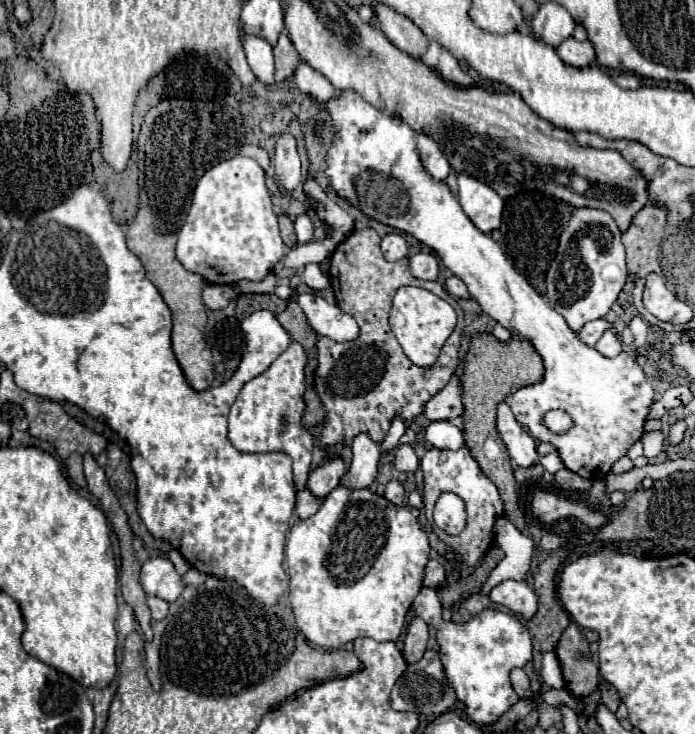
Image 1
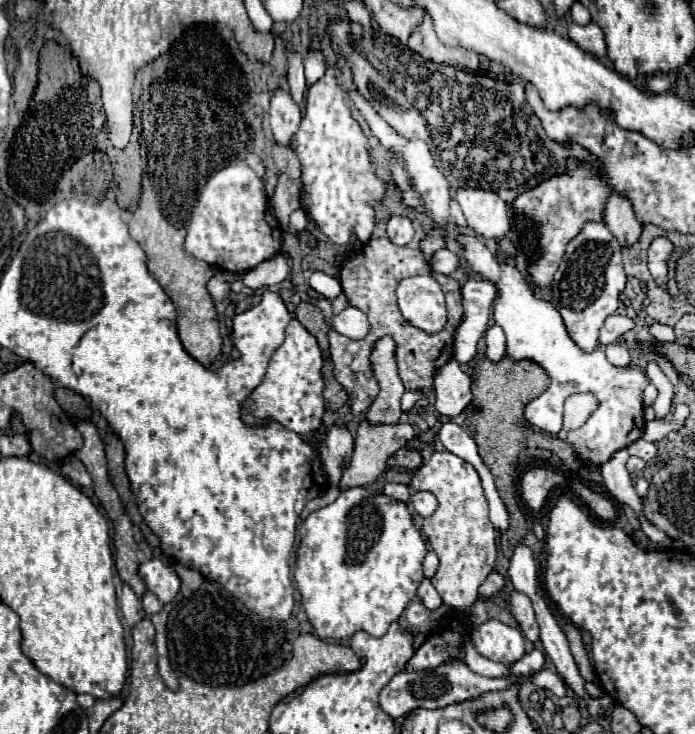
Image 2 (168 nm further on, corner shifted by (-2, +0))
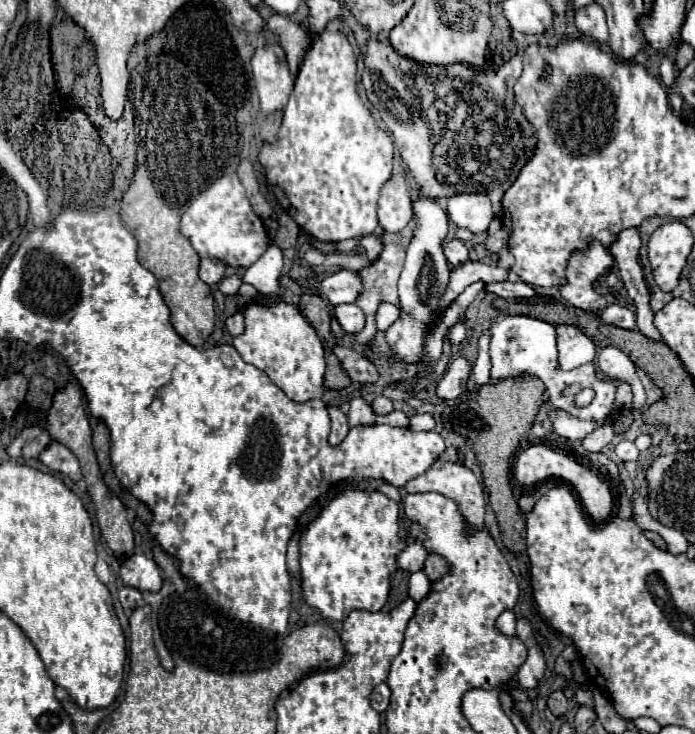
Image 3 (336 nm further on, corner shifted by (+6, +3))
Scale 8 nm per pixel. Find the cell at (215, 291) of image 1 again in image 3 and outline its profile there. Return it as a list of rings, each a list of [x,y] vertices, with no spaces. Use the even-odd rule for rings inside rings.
[[[204,257],[204,259],[200,261],[200,279],[202,279],[204,283],[208,283],[208,285],[216,285],[216,283],[222,279],[224,269],[226,269],[226,265],[224,265],[222,261]]]

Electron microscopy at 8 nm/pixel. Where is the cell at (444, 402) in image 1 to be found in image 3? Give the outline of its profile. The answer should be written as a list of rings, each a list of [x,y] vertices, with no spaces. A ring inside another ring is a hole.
[[[456,357],[450,363],[450,367],[448,367],[446,375],[442,377],[442,381],[436,387],[438,397],[442,397],[442,399],[456,399],[456,397],[460,397],[466,391],[470,373],[472,373],[472,363],[466,357]]]

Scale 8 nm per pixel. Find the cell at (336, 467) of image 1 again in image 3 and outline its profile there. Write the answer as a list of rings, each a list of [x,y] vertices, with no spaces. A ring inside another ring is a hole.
[[[328,407],[328,413],[330,413],[330,419],[332,419],[332,431],[330,431],[328,441],[330,441],[330,445],[338,445],[350,431],[348,417],[338,407]]]

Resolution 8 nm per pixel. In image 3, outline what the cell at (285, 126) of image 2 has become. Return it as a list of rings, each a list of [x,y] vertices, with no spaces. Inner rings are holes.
[[[272,43],[256,49],[252,57],[252,67],[262,111],[268,115],[276,109],[284,109],[294,87],[294,75],[290,73],[282,45]]]

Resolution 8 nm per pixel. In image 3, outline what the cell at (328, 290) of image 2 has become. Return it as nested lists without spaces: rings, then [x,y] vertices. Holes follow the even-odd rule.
[[[340,269],[336,273],[332,273],[330,277],[326,277],[320,285],[322,295],[332,303],[332,305],[340,305],[340,303],[356,303],[356,299],[362,293],[362,279],[358,271],[348,271],[348,269]]]

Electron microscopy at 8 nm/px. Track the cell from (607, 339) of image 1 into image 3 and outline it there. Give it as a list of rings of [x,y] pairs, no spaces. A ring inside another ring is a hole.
[[[604,347],[598,357],[596,357],[596,365],[598,365],[598,371],[606,377],[606,379],[616,379],[616,381],[622,381],[622,383],[628,383],[634,391],[634,403],[632,407],[634,409],[642,409],[646,405],[646,393],[644,393],[644,387],[638,379],[638,373],[636,373],[636,365],[630,361],[628,355],[624,355],[620,349],[616,347]]]

